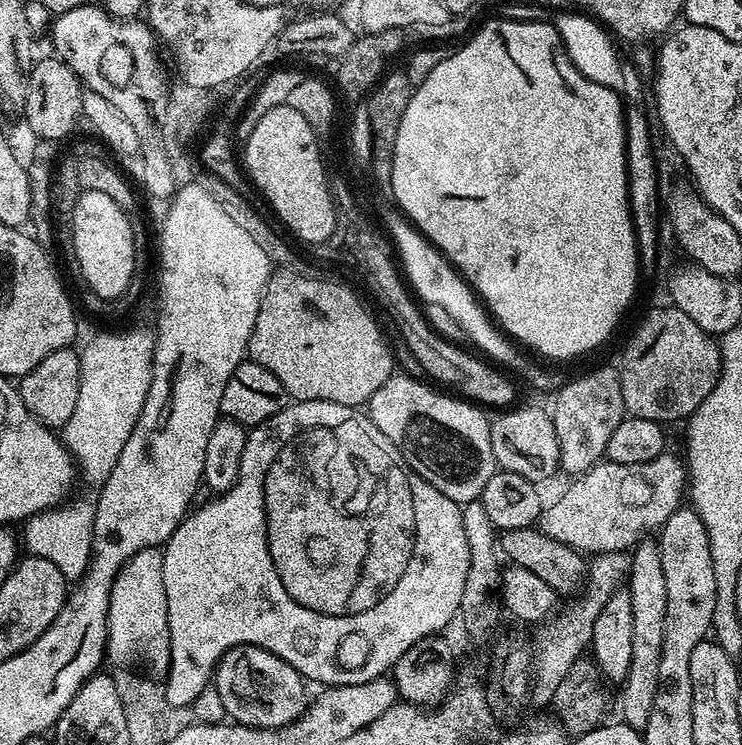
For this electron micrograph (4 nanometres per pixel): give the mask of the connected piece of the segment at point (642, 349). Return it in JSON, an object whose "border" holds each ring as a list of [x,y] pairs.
{"border":[[[653,307],[652,313],[636,328],[636,333],[628,340],[624,348],[624,357],[618,363],[622,402],[627,415],[638,418],[650,418],[667,422],[667,420],[687,421],[693,412],[702,406],[702,402],[714,390],[720,377],[720,345],[717,337],[702,330],[697,322],[688,318],[679,308]]]}

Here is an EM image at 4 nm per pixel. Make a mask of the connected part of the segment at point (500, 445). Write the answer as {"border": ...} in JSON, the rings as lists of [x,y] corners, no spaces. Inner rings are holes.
{"border":[[[515,408],[501,411],[497,415],[500,417],[491,421],[490,446],[496,463],[503,471],[522,474],[522,478],[533,482],[548,480],[560,468],[558,434],[551,415],[540,408]]]}

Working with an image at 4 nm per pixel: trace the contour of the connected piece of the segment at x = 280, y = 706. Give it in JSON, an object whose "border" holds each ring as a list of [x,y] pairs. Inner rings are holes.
{"border":[[[239,644],[237,648],[230,649],[222,657],[220,663],[216,665],[214,686],[222,698],[225,713],[235,723],[245,724],[251,728],[284,728],[288,724],[293,724],[295,720],[299,720],[310,703],[310,695],[308,696],[307,690],[304,689],[306,681],[300,672],[294,670],[294,666],[290,666],[270,650],[253,644]]]}

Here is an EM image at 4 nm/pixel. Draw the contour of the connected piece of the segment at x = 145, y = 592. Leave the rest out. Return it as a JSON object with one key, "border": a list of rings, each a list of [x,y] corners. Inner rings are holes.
{"border":[[[147,548],[124,564],[111,590],[108,611],[107,659],[118,666],[144,660],[152,671],[167,673],[169,662],[169,626],[165,582],[162,580],[163,551]]]}

